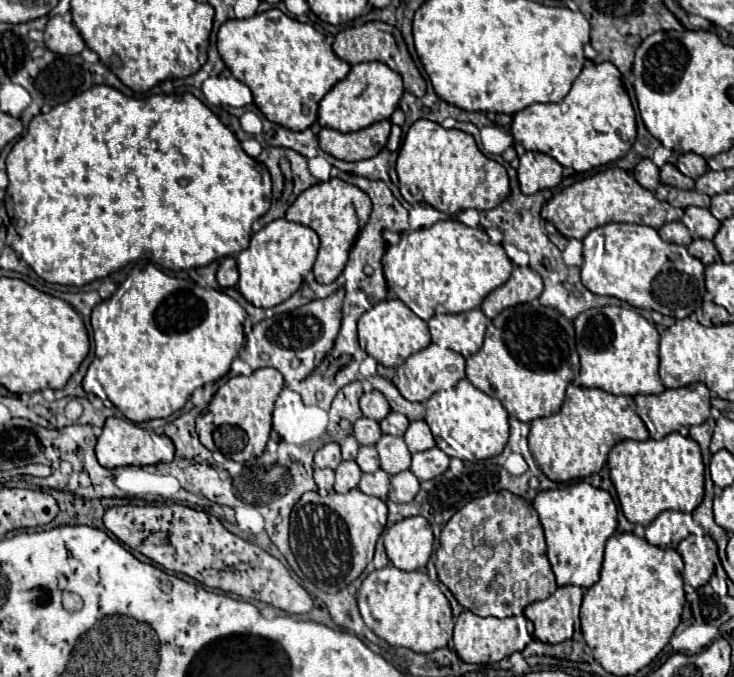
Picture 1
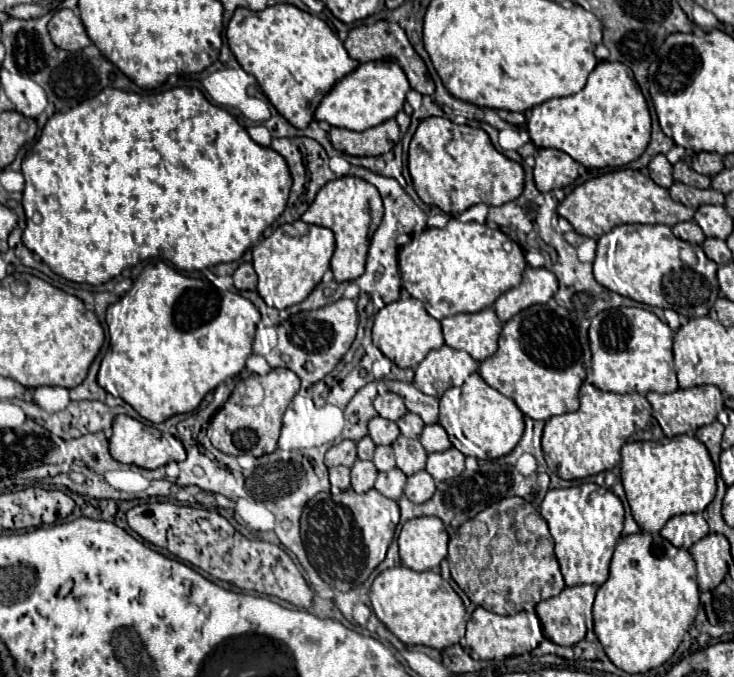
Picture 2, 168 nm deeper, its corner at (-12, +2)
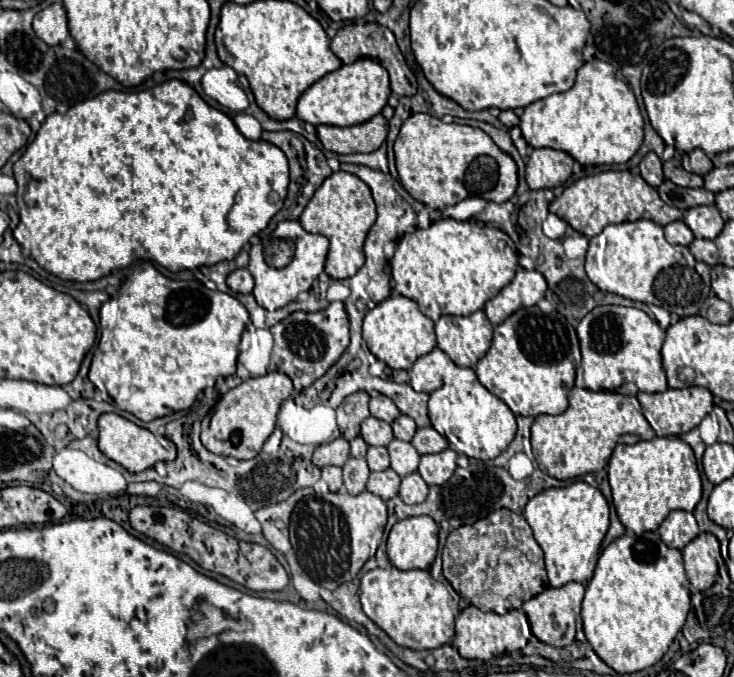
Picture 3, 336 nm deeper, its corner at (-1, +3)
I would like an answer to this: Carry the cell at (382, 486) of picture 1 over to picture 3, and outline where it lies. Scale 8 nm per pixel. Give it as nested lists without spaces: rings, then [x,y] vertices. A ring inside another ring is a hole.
[[[387,468],[381,472],[371,472],[371,476],[367,480],[367,490],[377,494],[383,500],[389,500],[399,494],[399,482],[401,482],[401,478],[391,468]]]

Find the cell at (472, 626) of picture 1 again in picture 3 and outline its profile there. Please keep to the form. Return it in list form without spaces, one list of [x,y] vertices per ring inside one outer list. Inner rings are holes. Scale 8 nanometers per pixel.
[[[467,606],[457,616],[453,645],[459,650],[459,654],[463,658],[491,660],[491,658],[501,656],[501,654],[522,650],[531,636],[529,621],[520,610],[511,610],[501,616],[501,614],[495,614],[495,612],[481,612],[475,606]]]

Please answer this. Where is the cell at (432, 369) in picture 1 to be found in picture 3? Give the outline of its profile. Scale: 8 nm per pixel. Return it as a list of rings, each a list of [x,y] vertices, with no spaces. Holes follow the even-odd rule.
[[[433,348],[429,354],[417,358],[413,368],[409,370],[409,384],[417,392],[431,394],[437,390],[445,380],[451,378],[455,364],[453,360],[439,348]]]

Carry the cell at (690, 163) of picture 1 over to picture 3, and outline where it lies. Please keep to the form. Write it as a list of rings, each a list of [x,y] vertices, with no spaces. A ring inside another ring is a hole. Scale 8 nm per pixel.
[[[693,150],[693,152],[689,152],[689,160],[691,160],[691,170],[693,170],[695,174],[705,176],[705,174],[713,168],[713,162],[709,160],[709,156],[707,156],[703,150]]]

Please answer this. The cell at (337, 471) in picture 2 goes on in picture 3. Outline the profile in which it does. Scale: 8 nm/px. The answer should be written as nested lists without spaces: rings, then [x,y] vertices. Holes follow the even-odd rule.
[[[325,466],[321,472],[323,472],[323,480],[329,484],[329,490],[331,490],[331,492],[341,490],[341,486],[343,486],[341,468],[337,468],[337,466]]]

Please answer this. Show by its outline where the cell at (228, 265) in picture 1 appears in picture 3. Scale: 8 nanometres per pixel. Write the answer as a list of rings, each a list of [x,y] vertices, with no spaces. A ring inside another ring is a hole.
[[[247,268],[233,270],[233,272],[227,276],[227,286],[229,286],[233,292],[249,294],[249,292],[253,290],[253,276],[249,274]]]

